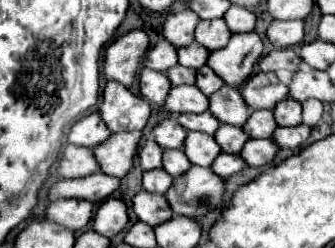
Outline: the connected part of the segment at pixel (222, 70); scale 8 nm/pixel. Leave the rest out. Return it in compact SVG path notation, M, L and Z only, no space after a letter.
M257 32L233 34L225 48L211 52L207 64L225 80L225 84L239 86L253 72L261 52L263 42Z

